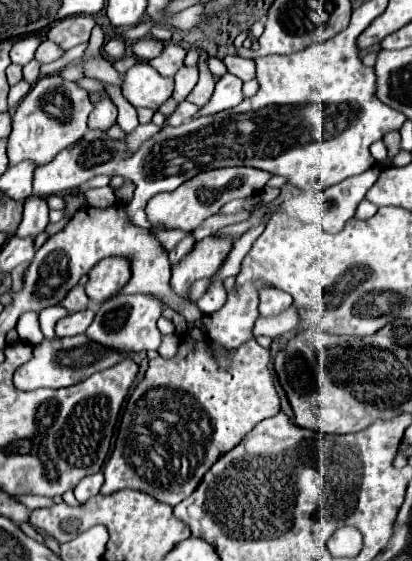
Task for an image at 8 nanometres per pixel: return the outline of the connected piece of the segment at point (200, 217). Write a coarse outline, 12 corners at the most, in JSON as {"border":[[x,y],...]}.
{"border":[[198,174],[146,204],[152,224],[194,230],[226,202],[262,192],[272,174]]}

